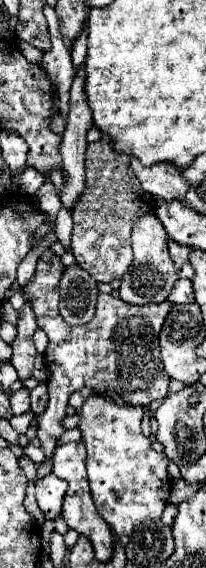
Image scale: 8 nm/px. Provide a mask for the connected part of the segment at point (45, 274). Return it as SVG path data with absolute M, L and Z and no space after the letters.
M45 250L37 262L37 270L35 270L33 278L23 286L23 298L25 298L25 302L29 302L35 318L37 318L37 326L49 336L49 346L45 350L45 360L47 360L47 368L51 374L51 378L47 382L49 404L47 404L47 410L41 416L39 428L37 428L37 438L41 442L41 450L45 452L45 460L41 464L45 464L51 458L51 454L57 446L57 438L61 438L65 434L61 420L65 418L67 400L75 390L81 390L83 386L87 386L99 396L105 396L107 392L115 392L127 404L133 404L133 406L147 406L155 400L163 400L169 394L169 376L163 372L163 362L161 362L161 352L159 352L159 330L163 326L167 312L171 310L171 302L165 300L161 304L131 306L131 304L125 304L121 298L113 298L111 294L99 294L95 318L83 326L69 326L59 316L59 308L57 308L59 280L63 276L63 272L65 272L65 266L61 264L61 258L57 254L53 254L51 250Z

